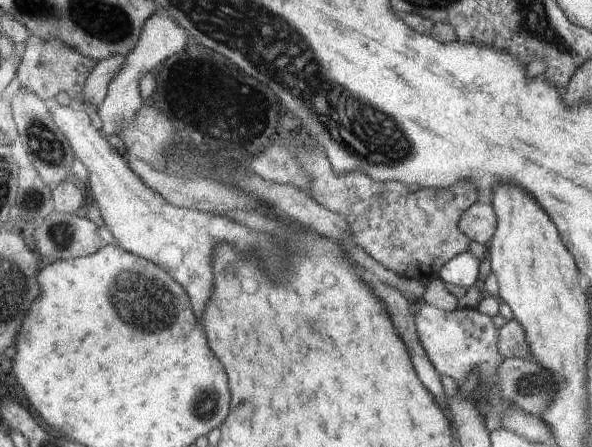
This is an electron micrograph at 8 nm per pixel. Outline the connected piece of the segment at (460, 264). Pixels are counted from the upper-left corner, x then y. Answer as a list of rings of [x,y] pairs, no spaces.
[[[471,251],[457,254],[441,268],[439,278],[446,284],[469,289],[476,284],[479,275],[480,261]]]

